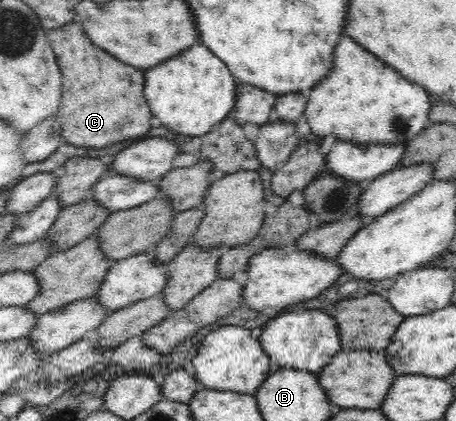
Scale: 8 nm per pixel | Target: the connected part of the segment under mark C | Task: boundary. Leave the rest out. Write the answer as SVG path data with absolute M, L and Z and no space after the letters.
M76 22L46 29L46 36L53 45L63 73L63 97L57 117L67 143L101 149L109 143L145 135L151 129L151 111L143 97L143 71L125 65L97 49L84 33L83 27Z

